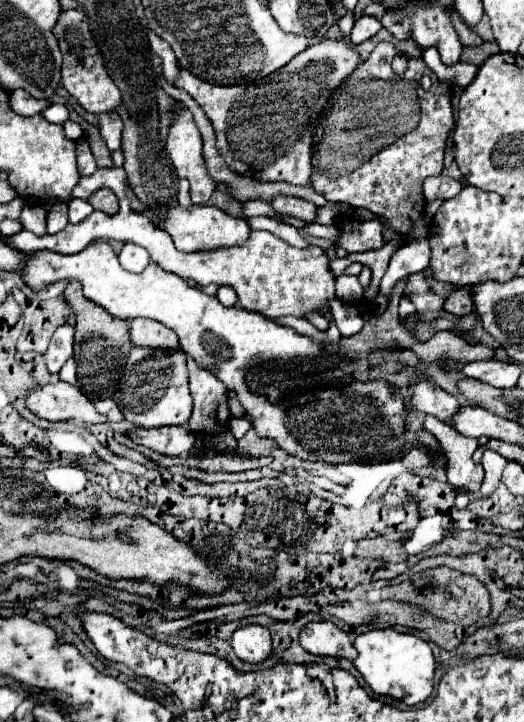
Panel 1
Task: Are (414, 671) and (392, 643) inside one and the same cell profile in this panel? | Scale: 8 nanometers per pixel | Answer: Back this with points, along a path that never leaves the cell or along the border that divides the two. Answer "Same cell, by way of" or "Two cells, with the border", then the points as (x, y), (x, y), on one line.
Same cell, by way of (403, 657)

